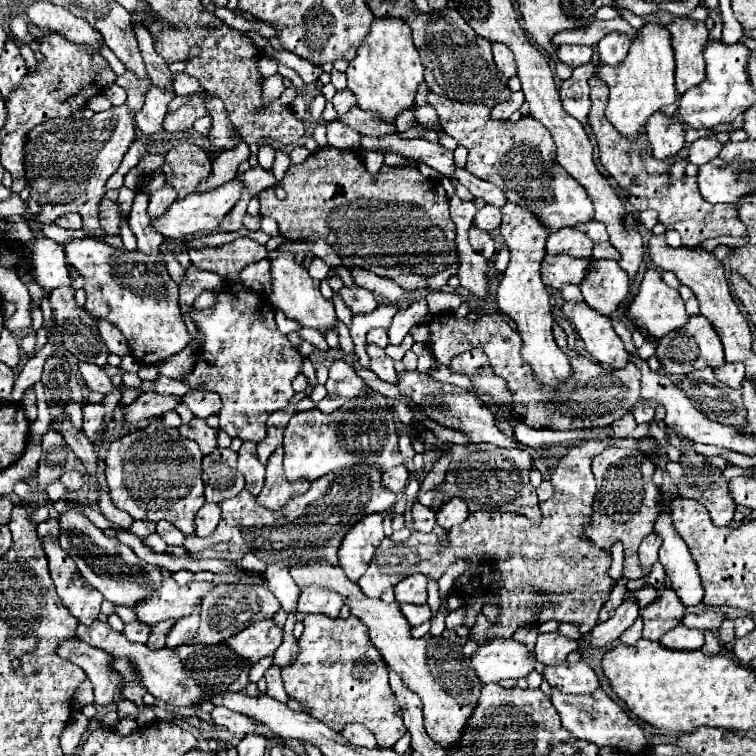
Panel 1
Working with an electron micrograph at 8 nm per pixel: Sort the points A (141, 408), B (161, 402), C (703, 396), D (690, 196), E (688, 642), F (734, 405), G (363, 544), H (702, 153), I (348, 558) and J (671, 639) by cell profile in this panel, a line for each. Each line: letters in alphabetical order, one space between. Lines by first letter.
A B
C F
D
E J
G I
H

